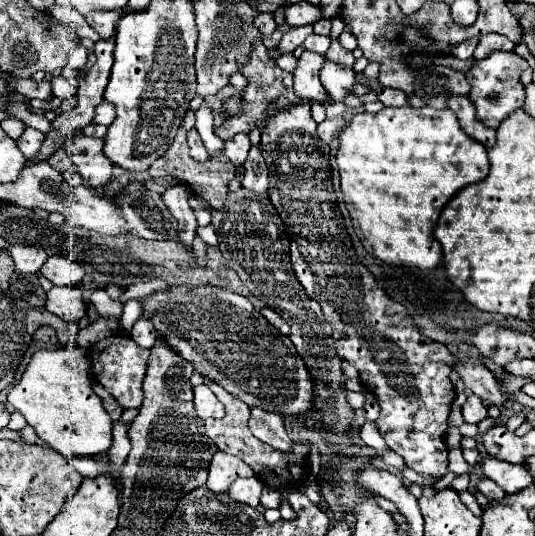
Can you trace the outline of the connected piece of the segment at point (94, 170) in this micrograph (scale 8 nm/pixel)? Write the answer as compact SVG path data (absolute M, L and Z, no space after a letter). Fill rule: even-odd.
M79 133L71 143L67 143L67 151L75 151L73 163L91 189L103 189L107 185L113 165L103 155L103 139Z

